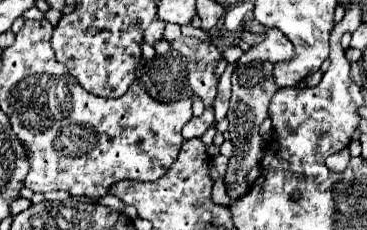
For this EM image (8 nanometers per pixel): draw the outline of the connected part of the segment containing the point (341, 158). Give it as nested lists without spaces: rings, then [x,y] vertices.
[[[345,147],[343,151],[339,151],[339,153],[335,153],[335,155],[331,155],[331,157],[327,159],[327,167],[331,167],[333,173],[341,173],[341,171],[347,167],[349,159],[351,159],[351,155],[349,155],[349,149]]]

